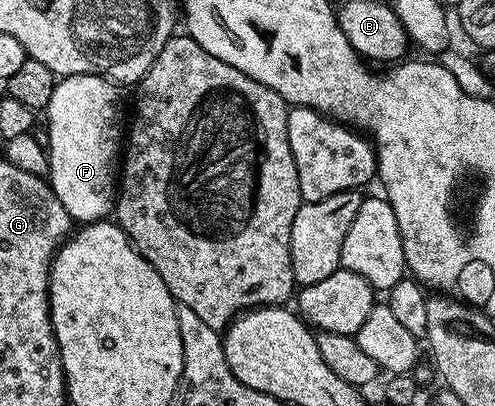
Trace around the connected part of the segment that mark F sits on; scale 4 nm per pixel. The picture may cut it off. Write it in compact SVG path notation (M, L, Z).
M68 74L60 77L49 96L47 117L47 164L49 181L57 200L79 224L102 223L115 209L117 197L117 163L121 158L121 143L125 138L125 118L119 115L120 87L101 74Z

